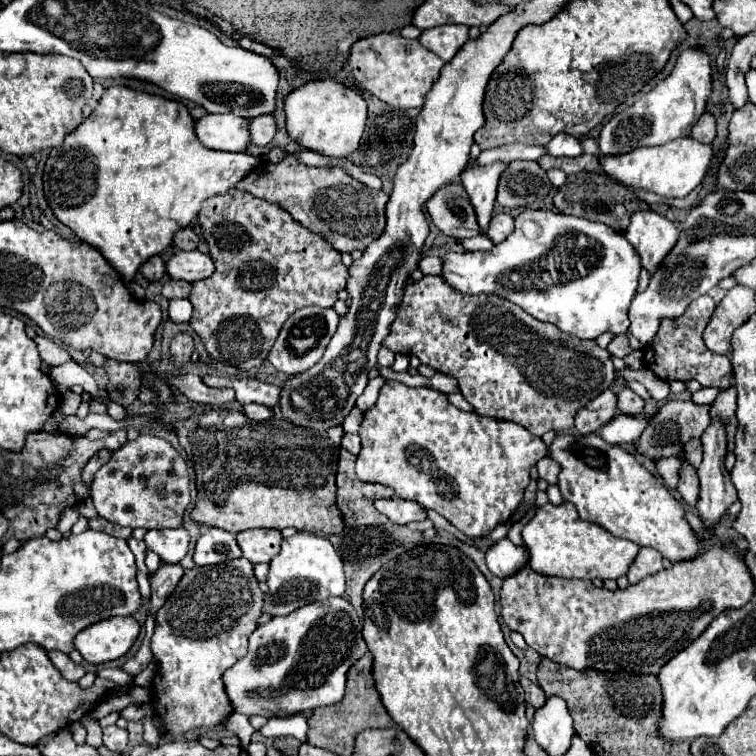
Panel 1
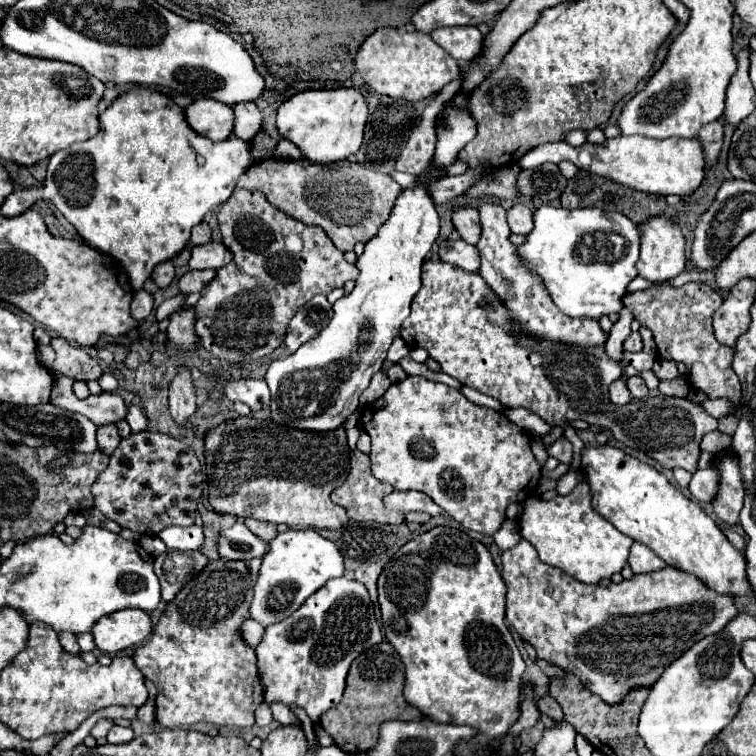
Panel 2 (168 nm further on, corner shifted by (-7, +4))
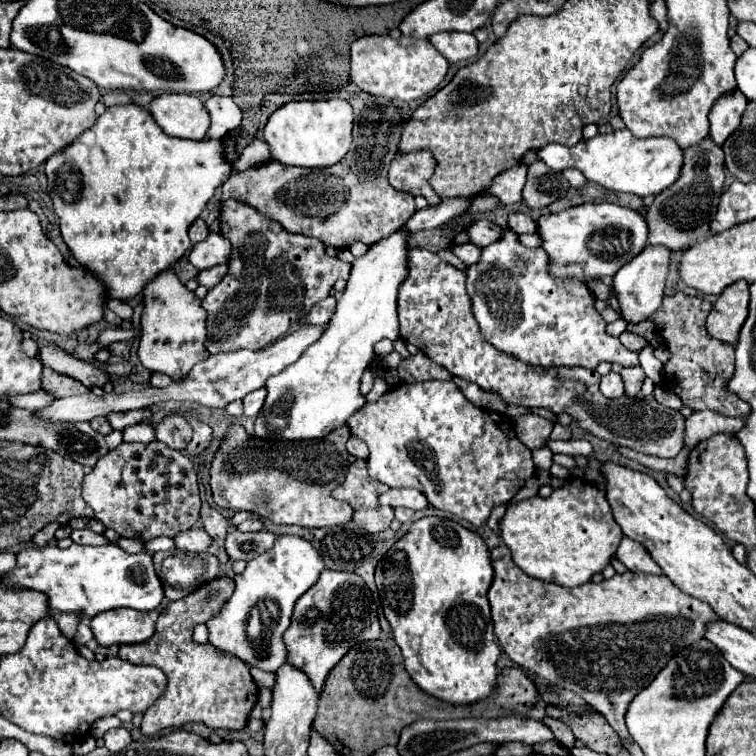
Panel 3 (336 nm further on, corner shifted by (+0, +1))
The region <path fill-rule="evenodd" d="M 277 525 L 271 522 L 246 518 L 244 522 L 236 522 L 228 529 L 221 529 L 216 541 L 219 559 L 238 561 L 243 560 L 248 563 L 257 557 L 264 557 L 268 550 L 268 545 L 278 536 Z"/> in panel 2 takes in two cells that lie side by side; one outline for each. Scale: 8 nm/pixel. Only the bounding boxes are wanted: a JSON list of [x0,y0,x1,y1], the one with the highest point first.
[[244,518,278,545],[216,522,268,563]]

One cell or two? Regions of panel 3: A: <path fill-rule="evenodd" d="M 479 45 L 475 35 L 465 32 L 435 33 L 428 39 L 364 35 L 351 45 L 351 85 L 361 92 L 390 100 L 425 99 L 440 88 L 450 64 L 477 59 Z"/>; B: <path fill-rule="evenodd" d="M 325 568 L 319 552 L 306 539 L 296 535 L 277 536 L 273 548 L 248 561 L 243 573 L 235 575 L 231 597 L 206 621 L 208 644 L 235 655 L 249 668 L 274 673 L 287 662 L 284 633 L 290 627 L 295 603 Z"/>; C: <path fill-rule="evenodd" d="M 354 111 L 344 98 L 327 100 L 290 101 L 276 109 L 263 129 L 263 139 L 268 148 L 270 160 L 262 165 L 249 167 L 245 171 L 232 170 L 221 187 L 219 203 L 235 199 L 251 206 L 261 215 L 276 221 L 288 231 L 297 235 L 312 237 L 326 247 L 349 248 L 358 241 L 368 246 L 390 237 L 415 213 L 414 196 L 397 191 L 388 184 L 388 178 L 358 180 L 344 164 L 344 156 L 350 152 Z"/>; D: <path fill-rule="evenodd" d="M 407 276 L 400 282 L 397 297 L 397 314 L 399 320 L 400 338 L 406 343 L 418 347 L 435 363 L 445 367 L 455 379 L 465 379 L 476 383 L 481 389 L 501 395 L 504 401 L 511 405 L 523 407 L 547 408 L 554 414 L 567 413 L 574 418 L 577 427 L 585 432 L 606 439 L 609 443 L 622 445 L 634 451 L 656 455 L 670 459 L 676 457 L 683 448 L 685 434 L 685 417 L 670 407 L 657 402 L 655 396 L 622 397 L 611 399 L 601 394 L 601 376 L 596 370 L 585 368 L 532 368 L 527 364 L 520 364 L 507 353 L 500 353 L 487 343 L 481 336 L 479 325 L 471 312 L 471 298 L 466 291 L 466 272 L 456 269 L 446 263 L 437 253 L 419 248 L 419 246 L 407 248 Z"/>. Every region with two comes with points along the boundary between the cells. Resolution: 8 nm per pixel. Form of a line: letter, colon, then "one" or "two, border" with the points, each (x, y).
A: two, border (429, 38), (428, 40), (432, 46), (449, 64)
B: one
C: two, border (271, 159), (278, 160), (283, 164), (308, 168), (330, 167), (342, 161)
D: one

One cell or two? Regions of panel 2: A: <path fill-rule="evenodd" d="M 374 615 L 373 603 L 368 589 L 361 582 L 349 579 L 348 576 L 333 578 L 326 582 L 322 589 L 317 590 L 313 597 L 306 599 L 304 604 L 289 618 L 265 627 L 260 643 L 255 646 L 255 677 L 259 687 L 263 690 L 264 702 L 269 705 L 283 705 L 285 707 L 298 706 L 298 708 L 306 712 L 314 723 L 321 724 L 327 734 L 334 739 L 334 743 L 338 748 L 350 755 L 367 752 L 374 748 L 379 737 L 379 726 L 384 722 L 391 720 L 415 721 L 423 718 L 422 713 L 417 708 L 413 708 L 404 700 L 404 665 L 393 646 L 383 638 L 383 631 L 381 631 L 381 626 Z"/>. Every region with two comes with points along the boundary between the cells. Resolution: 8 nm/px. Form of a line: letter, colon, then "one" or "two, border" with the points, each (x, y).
A: two, border (384, 641), (371, 645), (351, 662), (341, 700), (329, 707), (318, 718), (319, 722)

